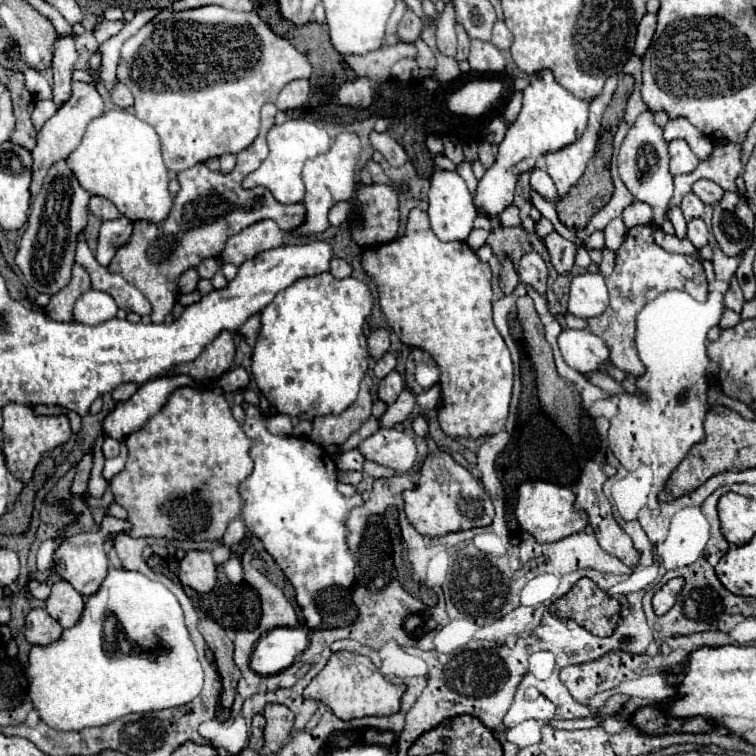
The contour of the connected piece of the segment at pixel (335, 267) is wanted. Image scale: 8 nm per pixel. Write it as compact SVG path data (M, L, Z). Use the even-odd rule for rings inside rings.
M331 259L329 273L335 275L337 279L345 279L345 277L351 275L351 265L345 259Z

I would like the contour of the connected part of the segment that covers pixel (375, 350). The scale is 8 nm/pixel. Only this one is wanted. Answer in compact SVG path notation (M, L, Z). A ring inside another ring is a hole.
M375 329L369 335L369 355L373 359L379 359L389 349L389 331L387 329Z

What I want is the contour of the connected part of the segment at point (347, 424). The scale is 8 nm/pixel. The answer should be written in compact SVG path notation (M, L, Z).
M365 375L365 379L361 381L359 397L347 411L343 411L341 415L315 417L309 439L321 447L329 447L329 445L341 445L343 441L349 439L349 435L359 431L359 427L371 417L373 399L369 395L369 387L371 377Z

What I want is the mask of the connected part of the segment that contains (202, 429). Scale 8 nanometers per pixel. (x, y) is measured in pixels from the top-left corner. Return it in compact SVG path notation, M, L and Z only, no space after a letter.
M183 387L183 389L177 389L167 405L147 421L147 425L143 429L139 429L137 433L131 433L127 439L125 439L125 445L129 449L129 457L127 457L127 463L125 463L125 469L121 473L117 473L111 481L109 481L109 489L113 491L113 497L115 497L115 503L119 503L125 511L127 511L127 521L131 523L131 529L127 531L127 535L131 537L165 537L165 539L195 539L195 541L205 541L205 539L221 539L227 525L241 513L241 507L243 507L243 499L239 495L239 483L253 471L253 461L249 457L249 449L251 449L251 439L247 439L247 435L243 433L241 425L233 419L233 413L231 413L231 407L227 403L227 399L223 397L223 393L219 389L211 389L211 391L197 391L197 389L191 389L191 387Z

